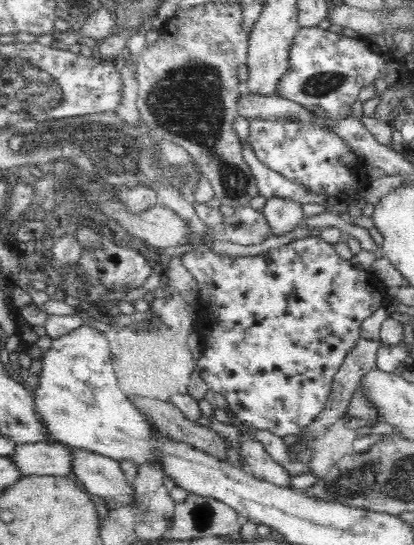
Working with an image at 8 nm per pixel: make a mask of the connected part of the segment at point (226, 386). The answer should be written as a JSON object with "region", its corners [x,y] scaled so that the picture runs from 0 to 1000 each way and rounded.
{"region":[[[386,316],[374,325],[374,339],[379,339],[374,350],[379,352],[382,372],[415,382],[415,387],[420,387],[440,406],[447,406],[452,426],[440,446],[444,446],[444,450],[459,450],[459,461],[449,461],[449,464],[435,468],[435,473],[444,481],[449,494],[454,494],[478,517],[483,539],[478,541],[478,560],[488,560],[488,565],[498,569],[498,574],[502,574],[510,583],[502,596],[483,596],[483,611],[498,618],[498,622],[493,622],[493,626],[498,626],[498,637],[493,637],[493,644],[488,644],[488,650],[473,664],[483,694],[507,708],[507,716],[546,727],[551,743],[565,756],[565,761],[570,761],[580,772],[592,774],[594,780],[623,789],[647,789],[679,804],[691,802],[691,798],[729,794],[744,785],[744,780],[751,780],[763,765],[785,752],[807,688],[819,681],[841,648],[850,644],[853,635],[860,633],[860,626],[870,622],[870,600],[874,600],[874,593],[884,589],[903,571],[913,571],[913,567],[942,558],[940,543],[920,530],[920,521],[908,506],[899,505],[894,497],[860,492],[848,477],[821,472],[804,455],[804,450],[790,446],[778,431],[713,439],[696,448],[671,455],[657,455],[635,466],[614,470],[556,472],[556,468],[536,468],[536,464],[527,464],[527,461],[512,457],[512,446],[502,446],[502,435],[507,435],[507,431],[502,431],[502,415],[478,398],[469,378],[452,372],[452,369],[428,354],[425,347],[411,341],[411,327],[406,327],[396,316]]]}

